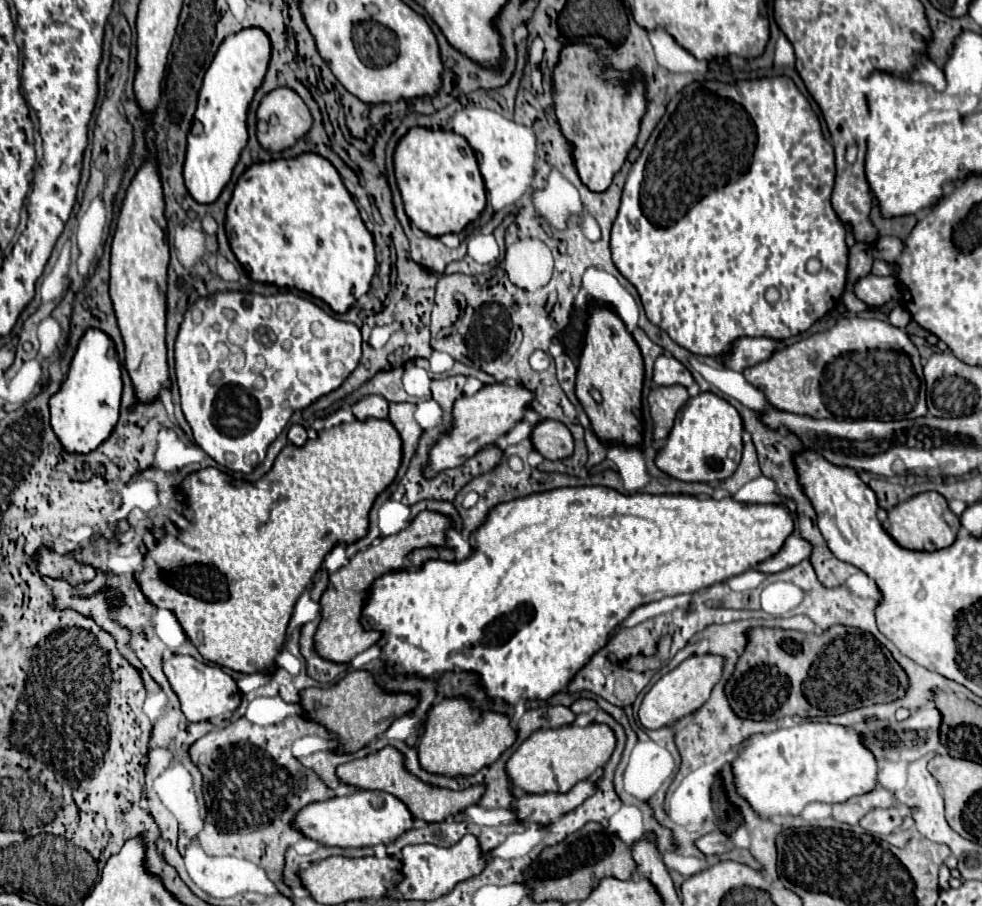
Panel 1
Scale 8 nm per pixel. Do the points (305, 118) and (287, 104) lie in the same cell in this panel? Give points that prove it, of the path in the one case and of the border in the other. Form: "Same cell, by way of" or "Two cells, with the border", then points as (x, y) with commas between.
Same cell, by way of (297, 108)

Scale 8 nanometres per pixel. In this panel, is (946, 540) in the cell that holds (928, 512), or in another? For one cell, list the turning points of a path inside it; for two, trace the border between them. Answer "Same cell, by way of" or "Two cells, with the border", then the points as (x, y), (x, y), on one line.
Same cell, by way of (943, 525)

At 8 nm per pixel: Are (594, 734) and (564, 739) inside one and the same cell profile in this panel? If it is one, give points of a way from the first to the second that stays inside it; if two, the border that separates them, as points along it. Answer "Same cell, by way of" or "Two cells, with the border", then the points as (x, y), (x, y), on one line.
Same cell, by way of (577, 735)

